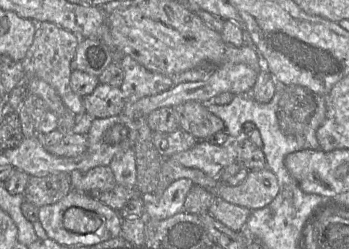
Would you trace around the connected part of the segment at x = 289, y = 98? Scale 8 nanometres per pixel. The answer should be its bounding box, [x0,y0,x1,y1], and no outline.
[277,85,315,136]

